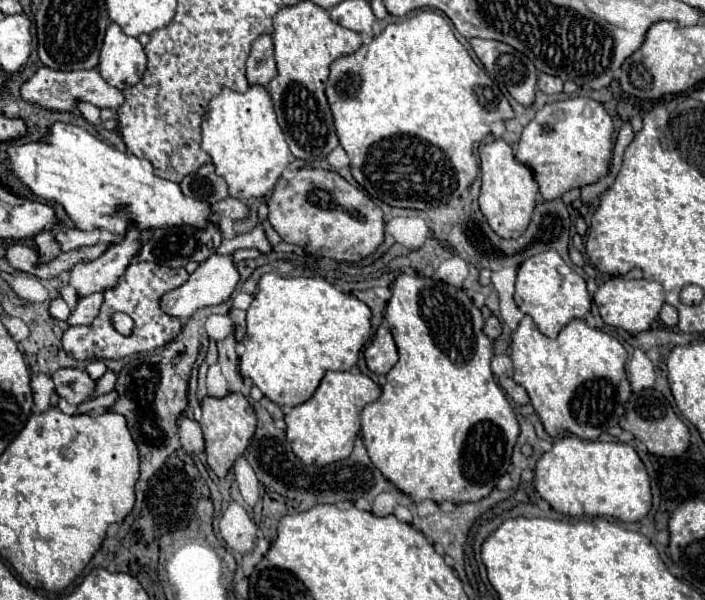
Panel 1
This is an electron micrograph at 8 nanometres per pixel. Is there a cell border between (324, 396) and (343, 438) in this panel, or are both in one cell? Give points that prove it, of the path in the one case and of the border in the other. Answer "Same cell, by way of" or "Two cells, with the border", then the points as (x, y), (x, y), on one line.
Same cell, by way of (332, 417)

